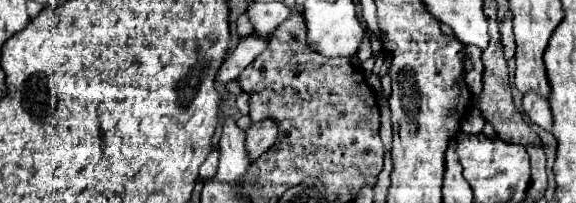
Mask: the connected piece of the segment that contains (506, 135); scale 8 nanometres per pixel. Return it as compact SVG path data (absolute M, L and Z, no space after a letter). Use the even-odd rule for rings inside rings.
M497 34L491 38L489 46L481 52L481 60L483 60L485 70L483 70L483 92L477 96L477 108L481 110L483 118L493 124L495 132L505 142L527 146L527 144L537 140L537 144L541 144L539 136L531 130L531 126L525 120L521 120L521 116L517 118L517 110L513 106L513 94L509 88L509 68L507 68L507 62L503 58L503 46L501 46L501 40Z

